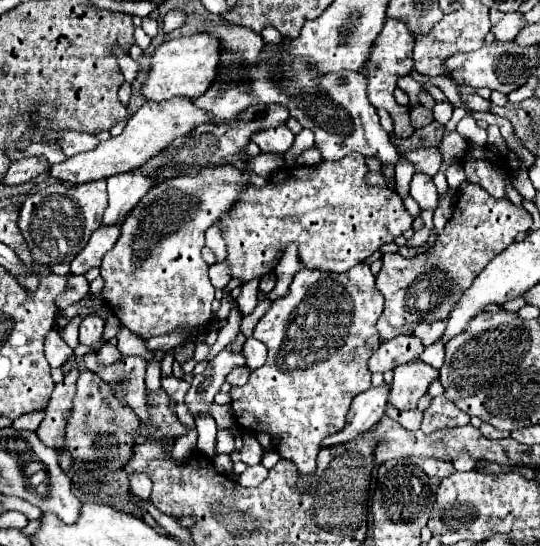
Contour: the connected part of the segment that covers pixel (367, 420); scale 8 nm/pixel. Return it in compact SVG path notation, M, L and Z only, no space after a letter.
M380 386L380 388L370 388L364 394L358 394L352 400L352 406L348 410L346 416L346 426L338 432L332 434L328 438L324 438L320 442L320 448L326 446L338 446L338 444L346 444L350 440L354 440L358 434L370 430L382 416L384 416L384 408L386 408L386 398L388 398L388 386Z

